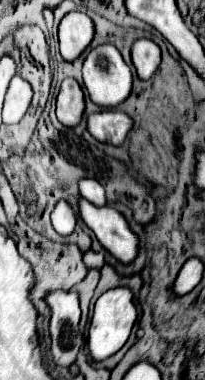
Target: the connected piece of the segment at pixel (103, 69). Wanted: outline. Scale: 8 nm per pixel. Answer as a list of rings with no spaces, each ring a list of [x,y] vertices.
[[[98,45],[84,61],[84,85],[90,99],[102,107],[116,107],[130,95],[133,75],[114,45]]]

